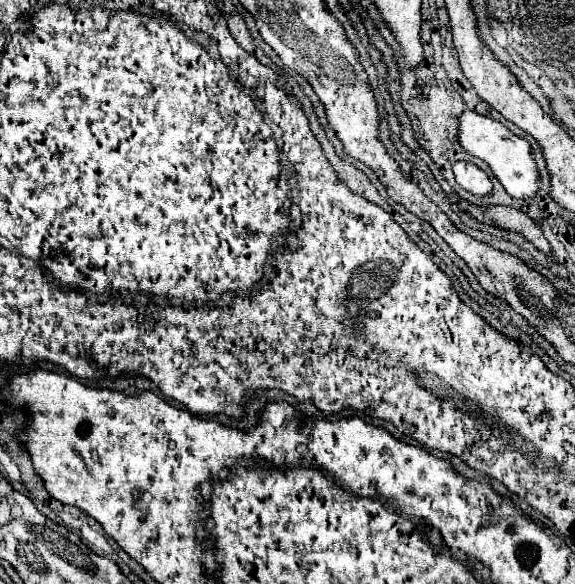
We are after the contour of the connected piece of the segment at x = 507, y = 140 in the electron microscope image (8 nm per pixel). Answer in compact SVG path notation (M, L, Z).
M464 111L460 115L460 145L472 153L474 157L486 161L492 169L492 173L496 175L496 179L504 185L506 193L514 199L536 199L536 193L540 189L540 171L532 153L532 147L526 139L514 135L508 127L504 127L502 123L486 117L486 115L478 115L474 111Z

